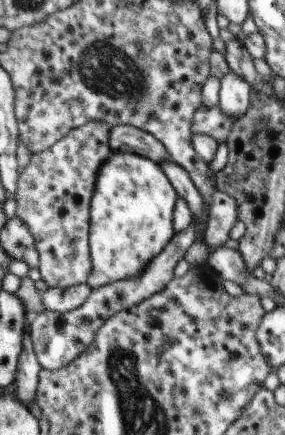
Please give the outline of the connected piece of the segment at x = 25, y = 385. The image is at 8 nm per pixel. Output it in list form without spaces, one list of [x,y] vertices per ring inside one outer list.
[[[30,334],[23,341],[23,353],[19,357],[18,379],[16,380],[16,397],[28,407],[35,402],[39,384],[39,371],[42,369],[38,363]]]

